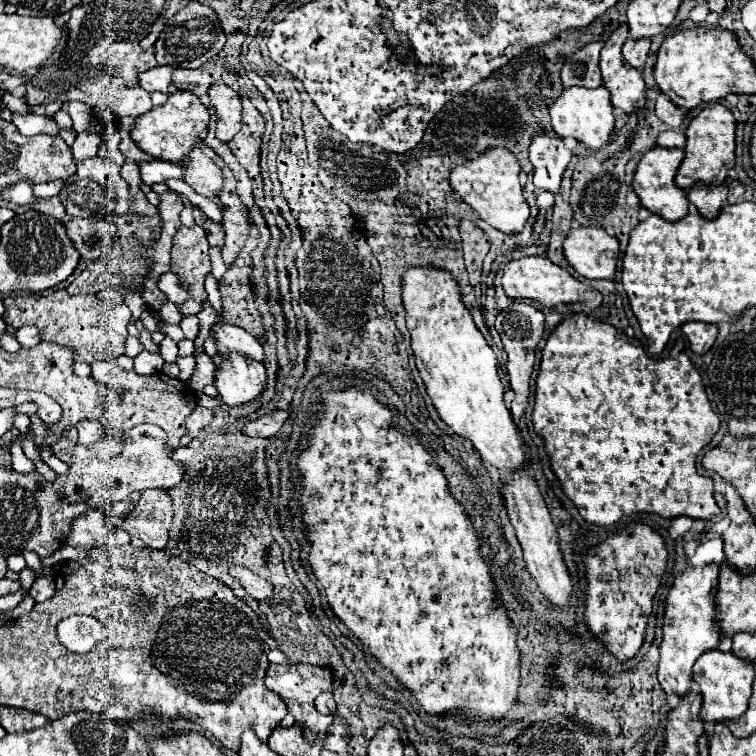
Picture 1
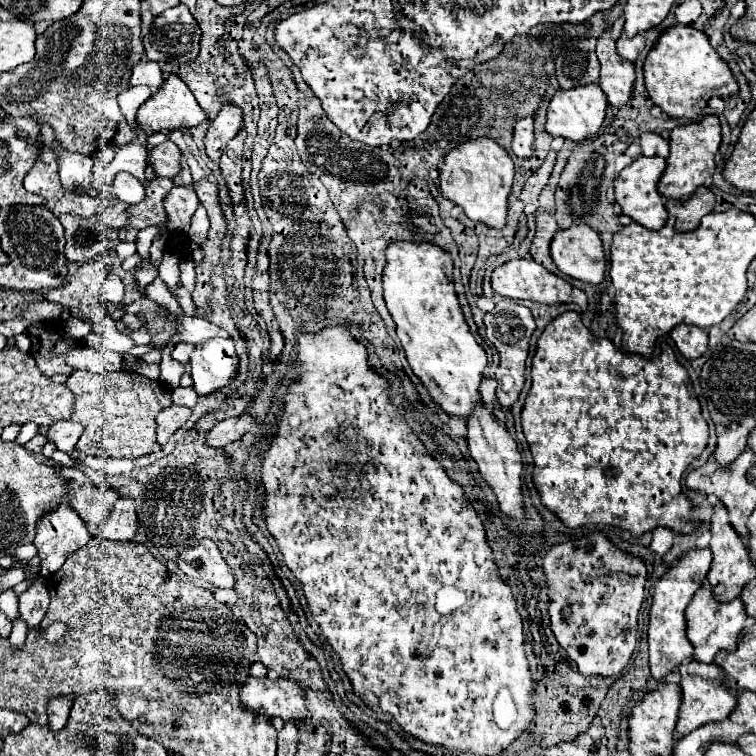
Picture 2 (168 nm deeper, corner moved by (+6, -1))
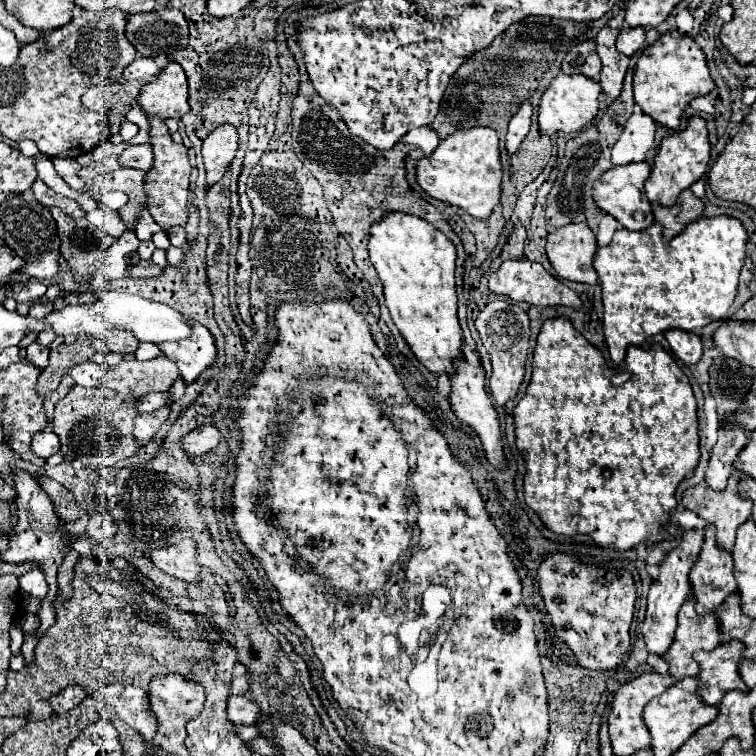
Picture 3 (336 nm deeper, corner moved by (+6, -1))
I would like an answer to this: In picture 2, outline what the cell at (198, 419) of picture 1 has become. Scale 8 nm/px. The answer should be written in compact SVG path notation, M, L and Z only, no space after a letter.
M171 405L163 411L159 411L159 415L155 417L155 425L157 425L157 443L165 445L169 441L169 437L189 419L191 409L189 407L179 407L179 405Z

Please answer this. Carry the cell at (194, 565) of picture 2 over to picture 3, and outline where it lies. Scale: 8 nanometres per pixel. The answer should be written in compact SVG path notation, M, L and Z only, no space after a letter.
M181 539L179 543L167 547L167 549L159 549L159 551L151 551L149 557L155 561L155 565L177 577L183 579L187 583L197 583L201 579L201 565L197 563L199 551L197 551L197 543L193 539Z

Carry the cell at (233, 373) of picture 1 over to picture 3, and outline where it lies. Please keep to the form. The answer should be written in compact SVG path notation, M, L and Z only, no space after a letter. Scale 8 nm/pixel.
M201 323L195 325L191 339L163 343L159 347L165 353L165 357L177 363L185 383L195 383L203 371L215 365L215 357L217 357L215 337Z

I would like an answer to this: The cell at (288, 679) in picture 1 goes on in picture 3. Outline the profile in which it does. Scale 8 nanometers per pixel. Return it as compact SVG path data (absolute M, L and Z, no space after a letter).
M233 695L231 701L227 701L227 717L235 725L255 725L261 719L261 707L257 701L253 701L249 695Z

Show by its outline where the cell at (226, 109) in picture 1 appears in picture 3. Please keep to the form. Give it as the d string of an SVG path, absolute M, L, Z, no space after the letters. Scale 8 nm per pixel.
M225 123L225 125L219 125L215 131L211 131L207 139L203 141L201 155L203 155L205 169L207 169L209 187L223 177L229 163L233 161L235 151L237 151L237 139L239 139L237 129Z

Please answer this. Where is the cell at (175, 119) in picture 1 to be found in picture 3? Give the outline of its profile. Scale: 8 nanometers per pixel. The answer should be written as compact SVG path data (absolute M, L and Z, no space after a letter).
M169 63L155 81L141 87L137 103L149 117L181 119L191 111L187 97L187 77L183 69L177 63Z

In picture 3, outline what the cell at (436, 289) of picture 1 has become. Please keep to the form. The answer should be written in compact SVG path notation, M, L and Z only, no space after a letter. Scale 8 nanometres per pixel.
M389 213L379 223L371 227L369 239L369 257L385 289L385 305L397 325L401 337L407 341L415 357L423 367L427 367L435 377L455 375L455 361L463 355L463 331L457 321L457 295L455 295L455 247L453 243L437 231L427 221L405 215Z

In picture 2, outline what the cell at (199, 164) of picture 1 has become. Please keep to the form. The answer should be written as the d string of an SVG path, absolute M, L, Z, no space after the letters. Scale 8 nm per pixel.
M163 141L161 145L157 145L155 149L151 149L151 153L147 155L147 163L153 167L155 175L159 177L169 177L173 179L175 175L179 175L181 167L179 167L179 157L181 151L173 141Z

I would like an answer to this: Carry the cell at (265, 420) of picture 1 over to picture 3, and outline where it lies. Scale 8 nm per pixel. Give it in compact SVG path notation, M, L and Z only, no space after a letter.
M207 423L207 425L199 425L191 433L187 433L181 443L183 443L183 449L191 457L201 457L201 455L209 453L211 449L215 449L219 445L219 439L221 439L219 429L213 423Z

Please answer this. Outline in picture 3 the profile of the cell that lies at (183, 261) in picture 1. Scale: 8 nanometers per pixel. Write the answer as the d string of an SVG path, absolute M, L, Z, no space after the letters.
M111 329L105 345L111 349L111 351L117 351L117 353L135 353L137 347L139 347L139 339L131 333L131 331L125 331L125 329Z

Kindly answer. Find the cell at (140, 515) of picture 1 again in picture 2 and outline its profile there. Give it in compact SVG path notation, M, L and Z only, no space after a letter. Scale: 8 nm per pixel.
M121 497L115 501L111 515L107 521L97 525L99 535L113 541L129 541L135 537L137 531L137 513L135 513L135 501L129 497Z

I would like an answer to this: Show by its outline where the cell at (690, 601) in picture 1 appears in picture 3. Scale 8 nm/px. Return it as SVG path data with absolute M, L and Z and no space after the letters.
M687 531L683 533L683 543L675 547L659 565L659 577L653 581L649 595L647 595L647 615L643 621L643 637L647 643L647 651L653 655L663 657L675 641L675 627L677 627L677 611L691 595L693 585L689 581L689 571L699 559L699 551L703 545L703 531Z

